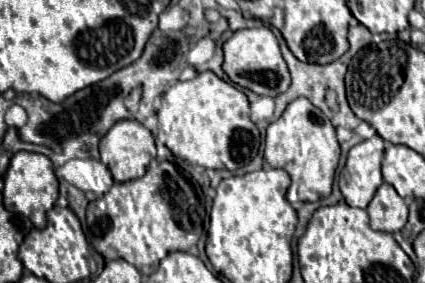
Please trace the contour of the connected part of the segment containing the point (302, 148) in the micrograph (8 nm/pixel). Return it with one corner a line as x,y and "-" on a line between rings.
296,98
288,104
284,114
268,126
264,158
272,168
282,168
290,174
291,184
286,198
291,204
299,201
318,202
330,196
340,162
336,130
328,116
324,116
324,112
320,112
320,108
316,108
308,98

